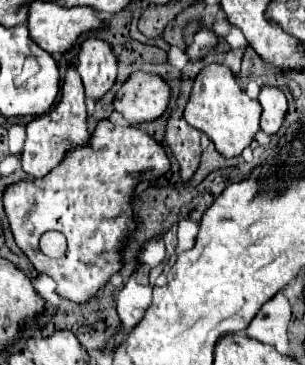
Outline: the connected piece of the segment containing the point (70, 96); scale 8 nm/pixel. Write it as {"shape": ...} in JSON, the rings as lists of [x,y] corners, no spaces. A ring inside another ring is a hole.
{"shape":[[[68,68],[60,102],[52,108],[52,112],[48,112],[40,118],[34,118],[26,126],[26,142],[24,142],[24,150],[22,150],[22,170],[34,178],[44,178],[64,160],[64,156],[72,148],[88,146],[90,132],[88,132],[86,120],[88,120],[88,114],[86,114],[86,104],[84,104],[82,80],[80,80],[76,68]]]}

